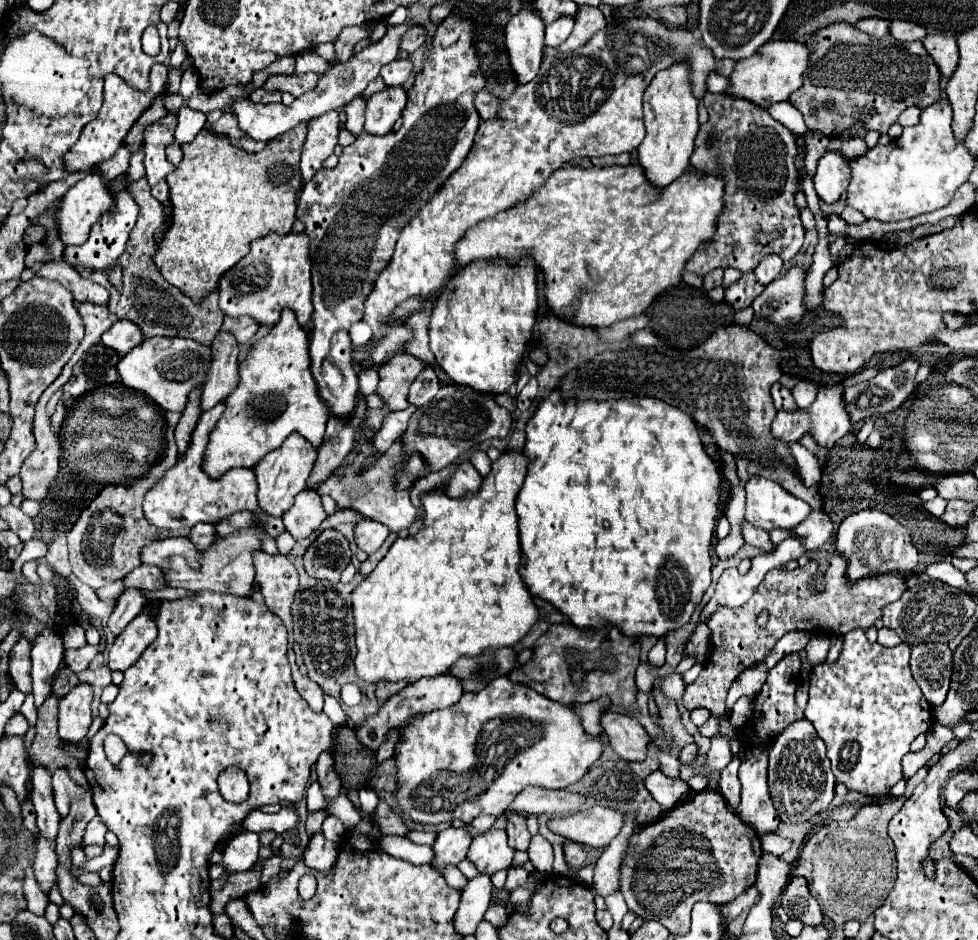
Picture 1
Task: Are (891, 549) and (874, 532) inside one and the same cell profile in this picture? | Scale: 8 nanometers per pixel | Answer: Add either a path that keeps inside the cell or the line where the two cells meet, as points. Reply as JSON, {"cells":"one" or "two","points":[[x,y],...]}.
{"cells":"one","points":[[882,541]]}

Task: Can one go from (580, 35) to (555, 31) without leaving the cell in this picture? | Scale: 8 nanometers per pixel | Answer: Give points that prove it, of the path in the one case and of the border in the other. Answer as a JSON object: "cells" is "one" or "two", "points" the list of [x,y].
{"cells":"two","points":[[546,48],[557,49],[567,40],[573,31],[575,17]]}

